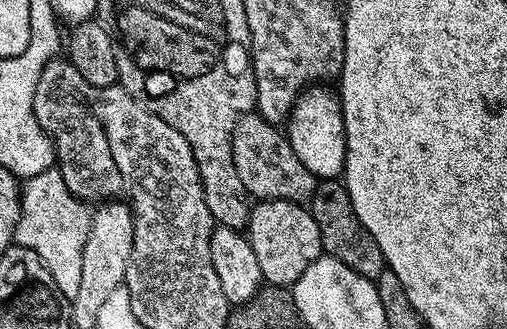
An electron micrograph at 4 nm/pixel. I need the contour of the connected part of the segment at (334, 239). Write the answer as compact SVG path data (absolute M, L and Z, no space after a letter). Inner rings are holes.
M322 180L307 208L312 213L315 223L319 223L321 248L328 256L339 259L339 263L347 263L351 271L370 279L376 279L386 269L385 260L379 251L379 243L375 243L367 227L359 223L359 215L355 215L355 207L351 207L351 195L340 180Z

